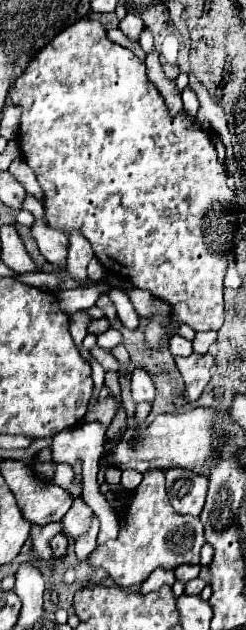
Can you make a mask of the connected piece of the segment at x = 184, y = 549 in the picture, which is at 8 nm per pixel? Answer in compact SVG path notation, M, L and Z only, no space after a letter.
M149 469L141 485L133 491L133 501L127 505L127 525L121 525L121 535L109 543L97 545L89 555L93 567L105 569L113 581L127 589L143 583L157 567L179 567L183 563L199 563L201 547L207 543L199 517L175 513L165 489L165 473Z

